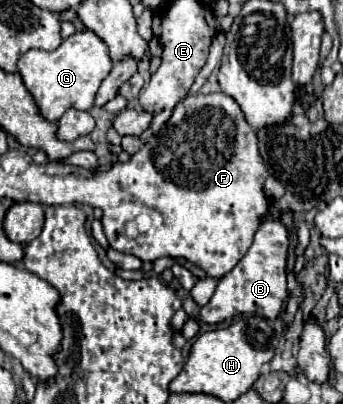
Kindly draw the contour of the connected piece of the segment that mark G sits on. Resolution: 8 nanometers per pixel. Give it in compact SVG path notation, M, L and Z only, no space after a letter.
M85 29L67 37L55 51L39 51L39 49L27 51L19 59L17 67L41 115L47 121L59 121L61 115L71 107L83 111L89 111L93 107L97 89L103 83L103 79L111 73L113 63L109 59L107 45L93 31Z

